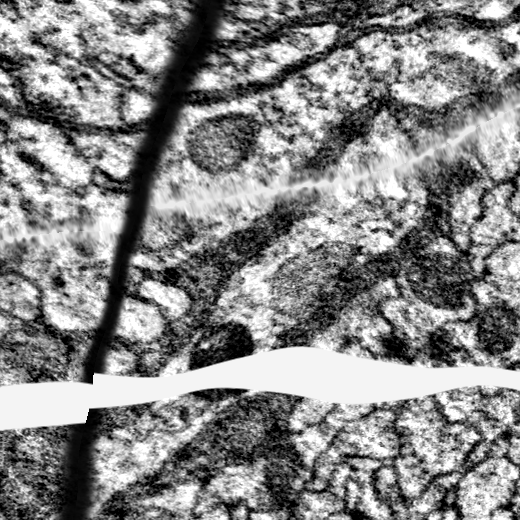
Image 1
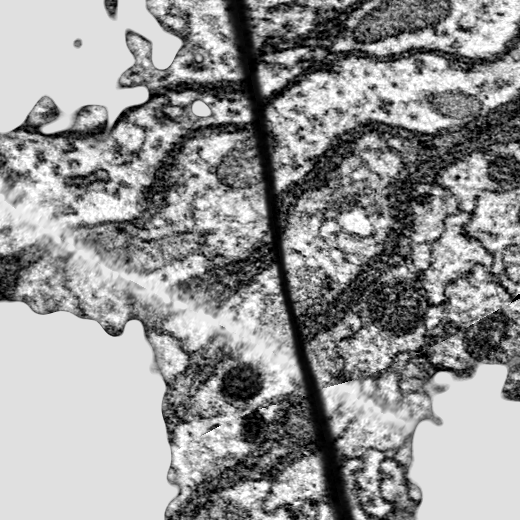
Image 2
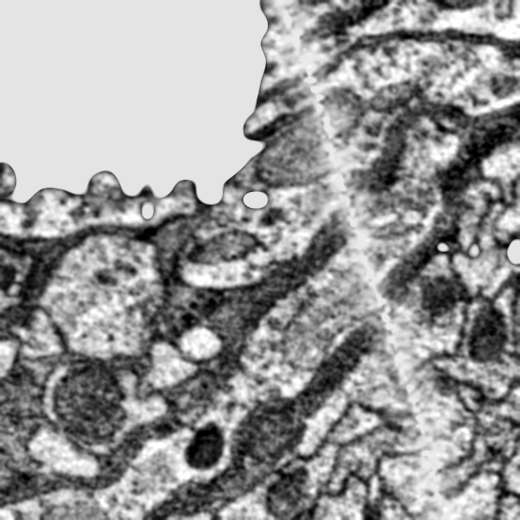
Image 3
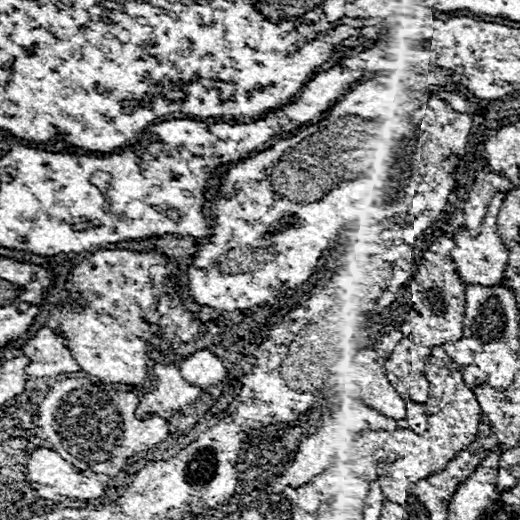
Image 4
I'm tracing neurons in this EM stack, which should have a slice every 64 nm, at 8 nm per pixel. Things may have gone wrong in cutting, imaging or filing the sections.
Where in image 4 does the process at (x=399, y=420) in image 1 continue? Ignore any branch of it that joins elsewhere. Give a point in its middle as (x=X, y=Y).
(x=452, y=413)

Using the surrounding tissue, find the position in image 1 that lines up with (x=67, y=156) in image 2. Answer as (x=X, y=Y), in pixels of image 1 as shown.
(x=99, y=152)

